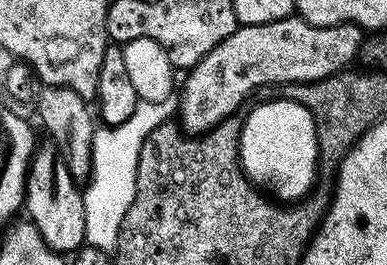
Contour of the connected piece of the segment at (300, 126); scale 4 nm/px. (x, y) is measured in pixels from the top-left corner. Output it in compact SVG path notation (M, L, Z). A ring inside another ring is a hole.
M273 100L256 104L240 130L240 167L252 185L284 204L296 204L312 193L318 181L320 153L313 111L303 101Z

